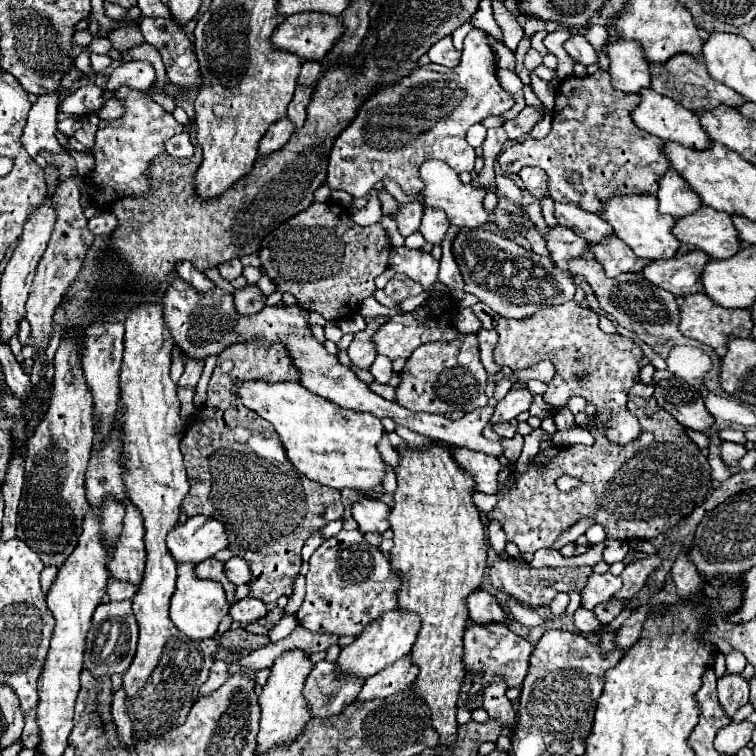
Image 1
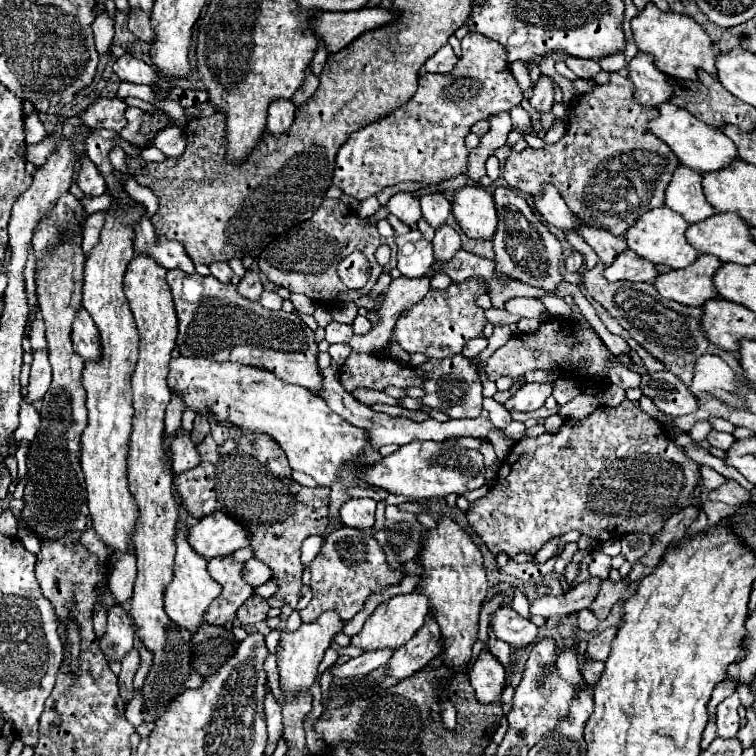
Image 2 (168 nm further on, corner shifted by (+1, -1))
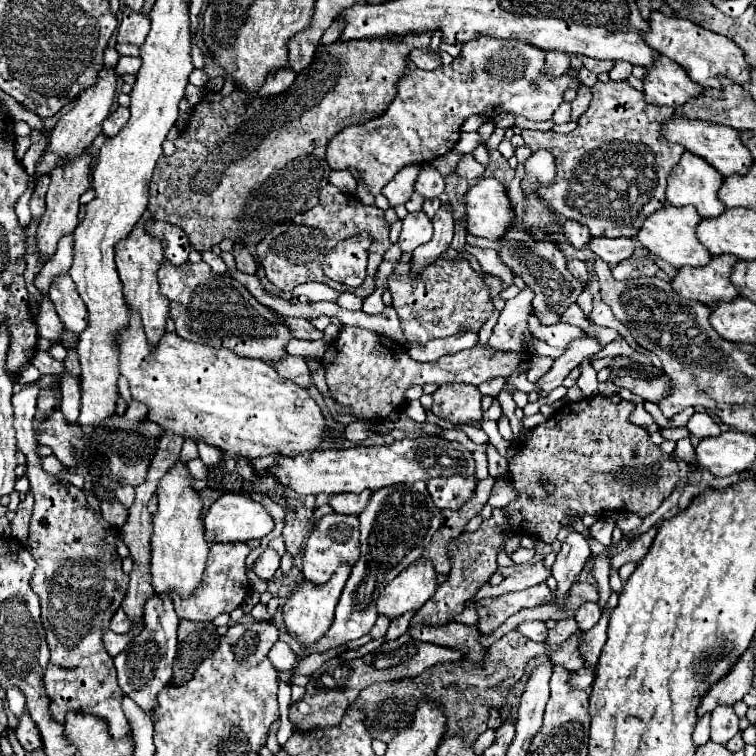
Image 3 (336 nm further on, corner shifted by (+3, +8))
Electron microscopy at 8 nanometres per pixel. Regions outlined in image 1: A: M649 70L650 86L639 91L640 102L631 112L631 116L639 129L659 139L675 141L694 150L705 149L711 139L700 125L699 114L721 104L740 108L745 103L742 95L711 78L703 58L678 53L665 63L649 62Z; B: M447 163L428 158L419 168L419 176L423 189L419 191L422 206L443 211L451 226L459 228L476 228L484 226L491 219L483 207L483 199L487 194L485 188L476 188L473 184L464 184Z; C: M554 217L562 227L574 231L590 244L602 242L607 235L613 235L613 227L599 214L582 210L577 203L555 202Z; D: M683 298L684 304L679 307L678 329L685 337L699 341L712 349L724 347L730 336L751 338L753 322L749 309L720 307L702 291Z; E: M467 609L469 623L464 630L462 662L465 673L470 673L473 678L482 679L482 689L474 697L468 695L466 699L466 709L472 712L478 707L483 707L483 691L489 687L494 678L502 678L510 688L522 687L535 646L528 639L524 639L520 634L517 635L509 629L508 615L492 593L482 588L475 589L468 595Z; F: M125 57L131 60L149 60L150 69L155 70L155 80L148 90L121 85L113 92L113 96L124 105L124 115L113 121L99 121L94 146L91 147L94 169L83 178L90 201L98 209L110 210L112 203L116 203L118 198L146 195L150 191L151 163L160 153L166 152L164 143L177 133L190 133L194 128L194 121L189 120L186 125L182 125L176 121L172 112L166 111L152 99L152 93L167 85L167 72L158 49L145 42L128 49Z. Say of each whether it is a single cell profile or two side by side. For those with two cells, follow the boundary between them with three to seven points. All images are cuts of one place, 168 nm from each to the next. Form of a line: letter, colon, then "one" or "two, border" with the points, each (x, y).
A: two, border (648, 86), (673, 100), (698, 114)
B: one
C: one
D: one
E: two, border (469, 620), (471, 619), (476, 623), (491, 621), (507, 623)
F: one

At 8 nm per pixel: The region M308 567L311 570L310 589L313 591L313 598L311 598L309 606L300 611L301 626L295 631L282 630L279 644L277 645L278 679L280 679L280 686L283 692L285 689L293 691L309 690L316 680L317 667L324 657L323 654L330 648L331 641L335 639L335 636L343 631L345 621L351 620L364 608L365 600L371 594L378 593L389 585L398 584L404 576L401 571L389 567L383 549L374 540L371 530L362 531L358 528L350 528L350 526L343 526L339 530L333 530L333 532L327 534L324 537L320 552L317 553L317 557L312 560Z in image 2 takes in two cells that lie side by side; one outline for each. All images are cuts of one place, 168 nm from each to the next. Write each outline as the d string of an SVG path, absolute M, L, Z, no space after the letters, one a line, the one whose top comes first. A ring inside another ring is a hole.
M343 526L324 537L317 557L310 566L310 589L313 591L311 603L300 611L302 623L314 622L326 611L334 611L343 621L351 620L364 608L365 600L371 594L393 584L398 584L404 573L389 567L380 544L372 536L372 531Z
M334 611L323 612L314 622L302 623L295 631L282 630L279 644L277 645L276 659L278 668L278 679L282 691L291 689L293 691L309 690L317 676L317 667L324 657L325 651L330 648L331 641L343 631L345 621Z

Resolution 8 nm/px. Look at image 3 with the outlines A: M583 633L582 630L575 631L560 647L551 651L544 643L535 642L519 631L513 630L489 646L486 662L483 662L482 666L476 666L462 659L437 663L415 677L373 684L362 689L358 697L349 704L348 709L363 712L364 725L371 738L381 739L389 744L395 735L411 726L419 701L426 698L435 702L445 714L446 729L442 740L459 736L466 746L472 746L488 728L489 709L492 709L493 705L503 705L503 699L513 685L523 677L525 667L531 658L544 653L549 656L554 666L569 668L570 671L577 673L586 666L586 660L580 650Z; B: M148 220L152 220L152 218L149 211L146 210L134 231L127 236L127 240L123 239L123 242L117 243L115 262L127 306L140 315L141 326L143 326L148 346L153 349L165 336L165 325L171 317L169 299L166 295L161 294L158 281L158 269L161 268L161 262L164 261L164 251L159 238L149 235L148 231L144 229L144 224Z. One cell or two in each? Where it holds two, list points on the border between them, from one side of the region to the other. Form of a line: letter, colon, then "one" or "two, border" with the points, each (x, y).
A: one
B: one

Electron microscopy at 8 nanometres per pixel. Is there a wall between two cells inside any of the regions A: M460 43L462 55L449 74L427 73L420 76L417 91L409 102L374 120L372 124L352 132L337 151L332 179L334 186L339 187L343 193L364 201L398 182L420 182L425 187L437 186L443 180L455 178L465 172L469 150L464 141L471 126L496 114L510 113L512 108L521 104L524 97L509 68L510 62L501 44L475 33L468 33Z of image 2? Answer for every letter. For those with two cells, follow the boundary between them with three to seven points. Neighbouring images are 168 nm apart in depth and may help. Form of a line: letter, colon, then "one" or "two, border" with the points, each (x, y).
A: one

